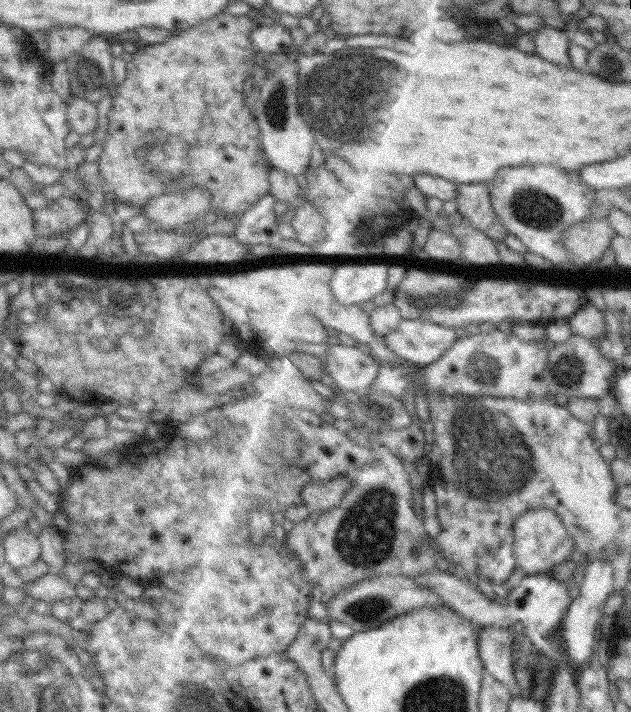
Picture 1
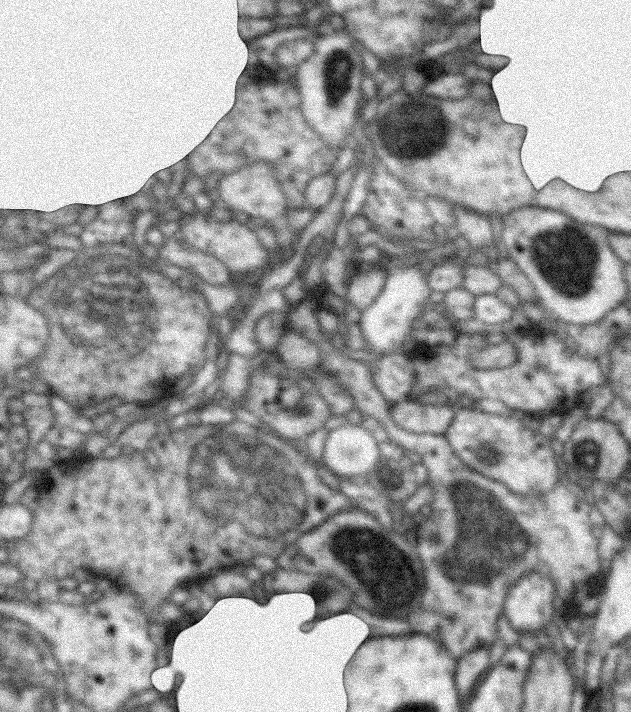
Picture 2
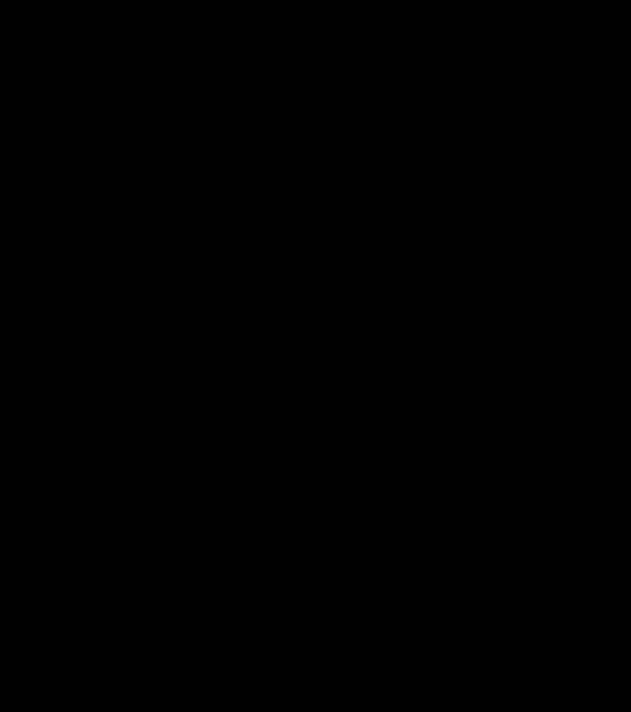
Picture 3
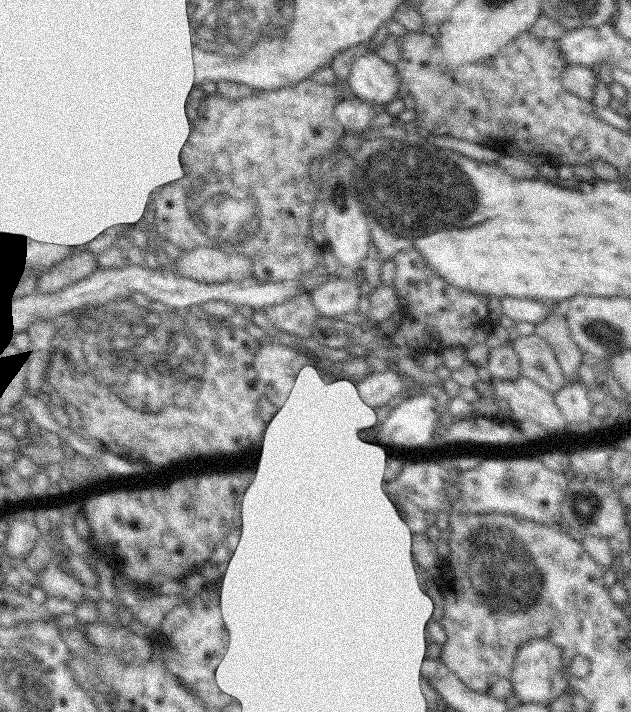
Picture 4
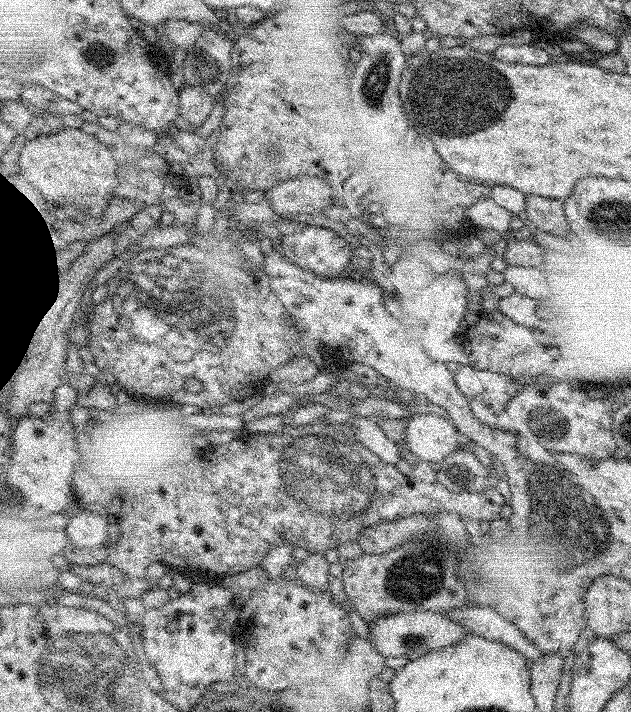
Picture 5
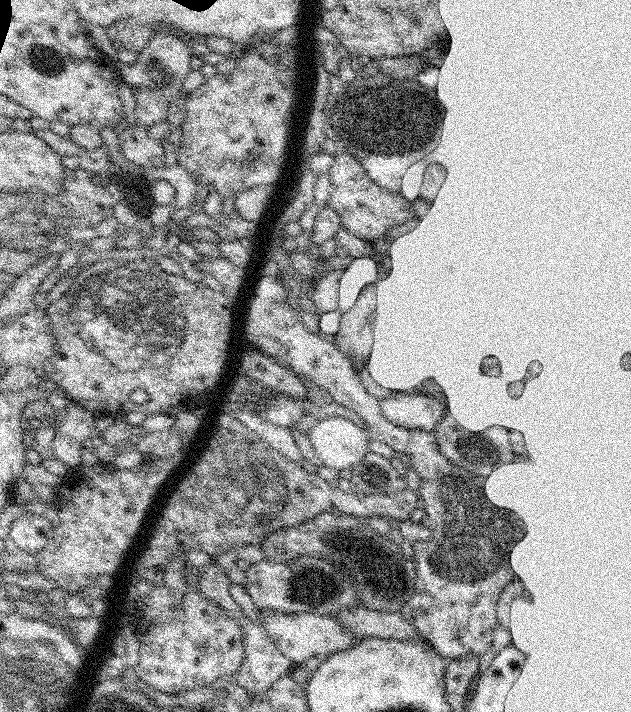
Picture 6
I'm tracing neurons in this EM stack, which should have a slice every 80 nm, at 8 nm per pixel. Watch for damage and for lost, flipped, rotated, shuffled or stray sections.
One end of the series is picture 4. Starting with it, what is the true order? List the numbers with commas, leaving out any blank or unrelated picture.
4, 1, 5, 6, 2

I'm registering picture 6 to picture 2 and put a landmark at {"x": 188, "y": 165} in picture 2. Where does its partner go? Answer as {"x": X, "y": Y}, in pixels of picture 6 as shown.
{"x": 214, "y": 174}

